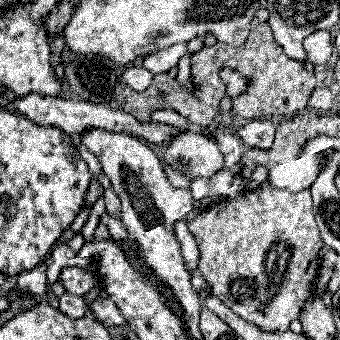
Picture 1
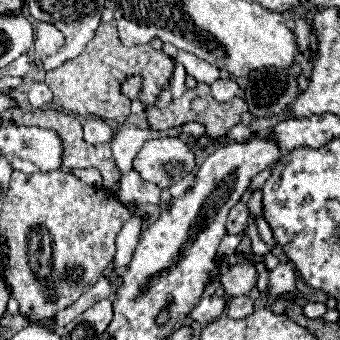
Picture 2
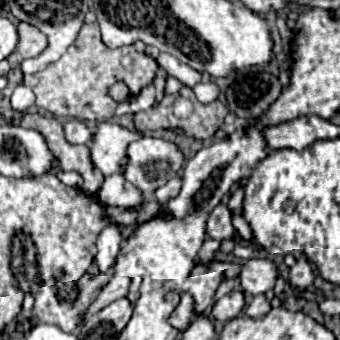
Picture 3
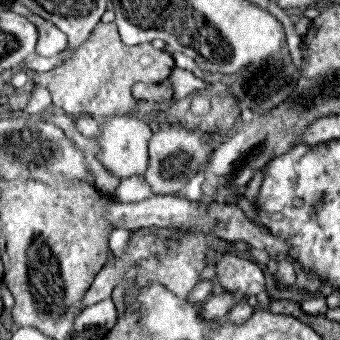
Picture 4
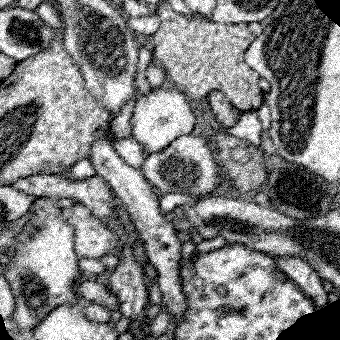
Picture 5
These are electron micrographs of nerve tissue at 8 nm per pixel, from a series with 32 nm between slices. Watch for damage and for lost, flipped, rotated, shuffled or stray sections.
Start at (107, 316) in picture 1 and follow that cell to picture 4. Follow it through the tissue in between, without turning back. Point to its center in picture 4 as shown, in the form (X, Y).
(217, 307)

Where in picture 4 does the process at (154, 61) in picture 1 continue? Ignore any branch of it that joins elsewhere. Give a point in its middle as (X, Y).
(184, 62)

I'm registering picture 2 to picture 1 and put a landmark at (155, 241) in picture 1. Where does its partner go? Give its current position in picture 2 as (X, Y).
(163, 234)

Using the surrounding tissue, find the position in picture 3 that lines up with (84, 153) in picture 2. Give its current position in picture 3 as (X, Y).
(67, 155)

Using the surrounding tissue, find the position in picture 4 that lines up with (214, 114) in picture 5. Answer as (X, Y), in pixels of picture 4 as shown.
(152, 101)

